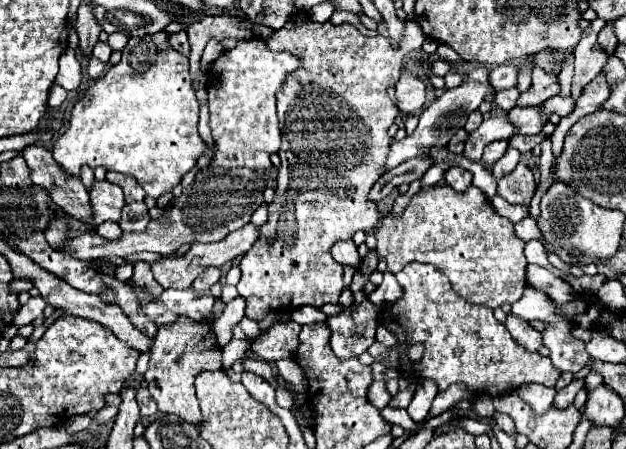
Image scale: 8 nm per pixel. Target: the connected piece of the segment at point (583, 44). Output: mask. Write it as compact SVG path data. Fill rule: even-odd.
M595 18L591 22L591 32L587 36L583 36L573 50L573 54L575 54L575 76L573 76L571 96L574 101L581 96L583 88L601 72L601 68L605 66L605 62L609 58L597 44L597 34L603 26L605 26L605 22L601 18Z

